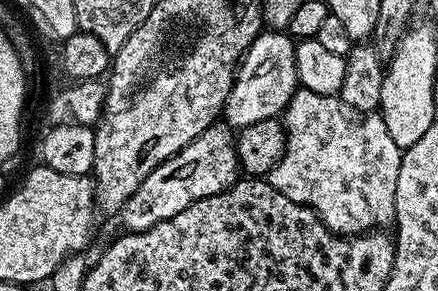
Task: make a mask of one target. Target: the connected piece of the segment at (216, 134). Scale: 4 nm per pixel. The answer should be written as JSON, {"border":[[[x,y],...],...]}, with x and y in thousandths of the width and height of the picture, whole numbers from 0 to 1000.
{"border":[[[511,423],[482,430],[468,457],[452,464],[452,478],[416,505],[416,519],[352,574],[352,588],[324,615],[324,643],[315,643],[274,715],[269,756],[285,790],[322,801],[370,766],[370,753],[388,753],[388,739],[406,739],[406,725],[425,725],[425,711],[452,684],[516,656],[539,632],[550,595],[532,447]]]}

